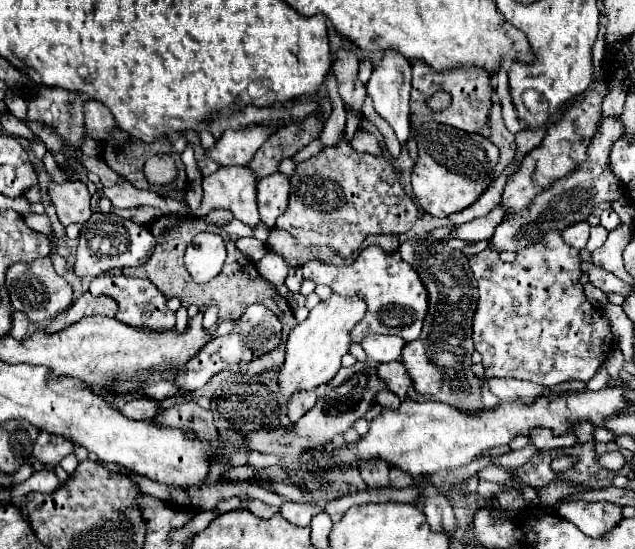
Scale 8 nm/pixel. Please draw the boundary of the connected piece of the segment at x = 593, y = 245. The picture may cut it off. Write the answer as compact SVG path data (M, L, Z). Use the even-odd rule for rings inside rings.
M598 225L598 227L592 227L592 229L590 229L590 239L588 239L588 245L586 245L586 249L588 249L588 251L594 251L594 249L598 249L598 247L602 245L602 241L604 241L604 235L606 235L606 231L602 231L602 225Z

